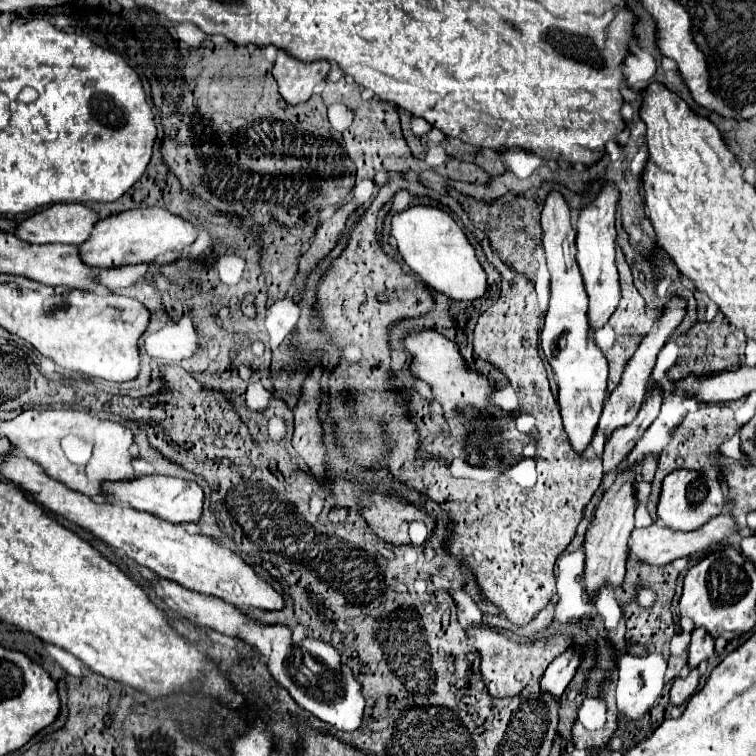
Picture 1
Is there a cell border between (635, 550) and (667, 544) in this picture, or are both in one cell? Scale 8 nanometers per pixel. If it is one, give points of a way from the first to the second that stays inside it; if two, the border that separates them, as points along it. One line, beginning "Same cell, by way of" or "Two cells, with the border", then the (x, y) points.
Same cell, by way of (653, 550)

